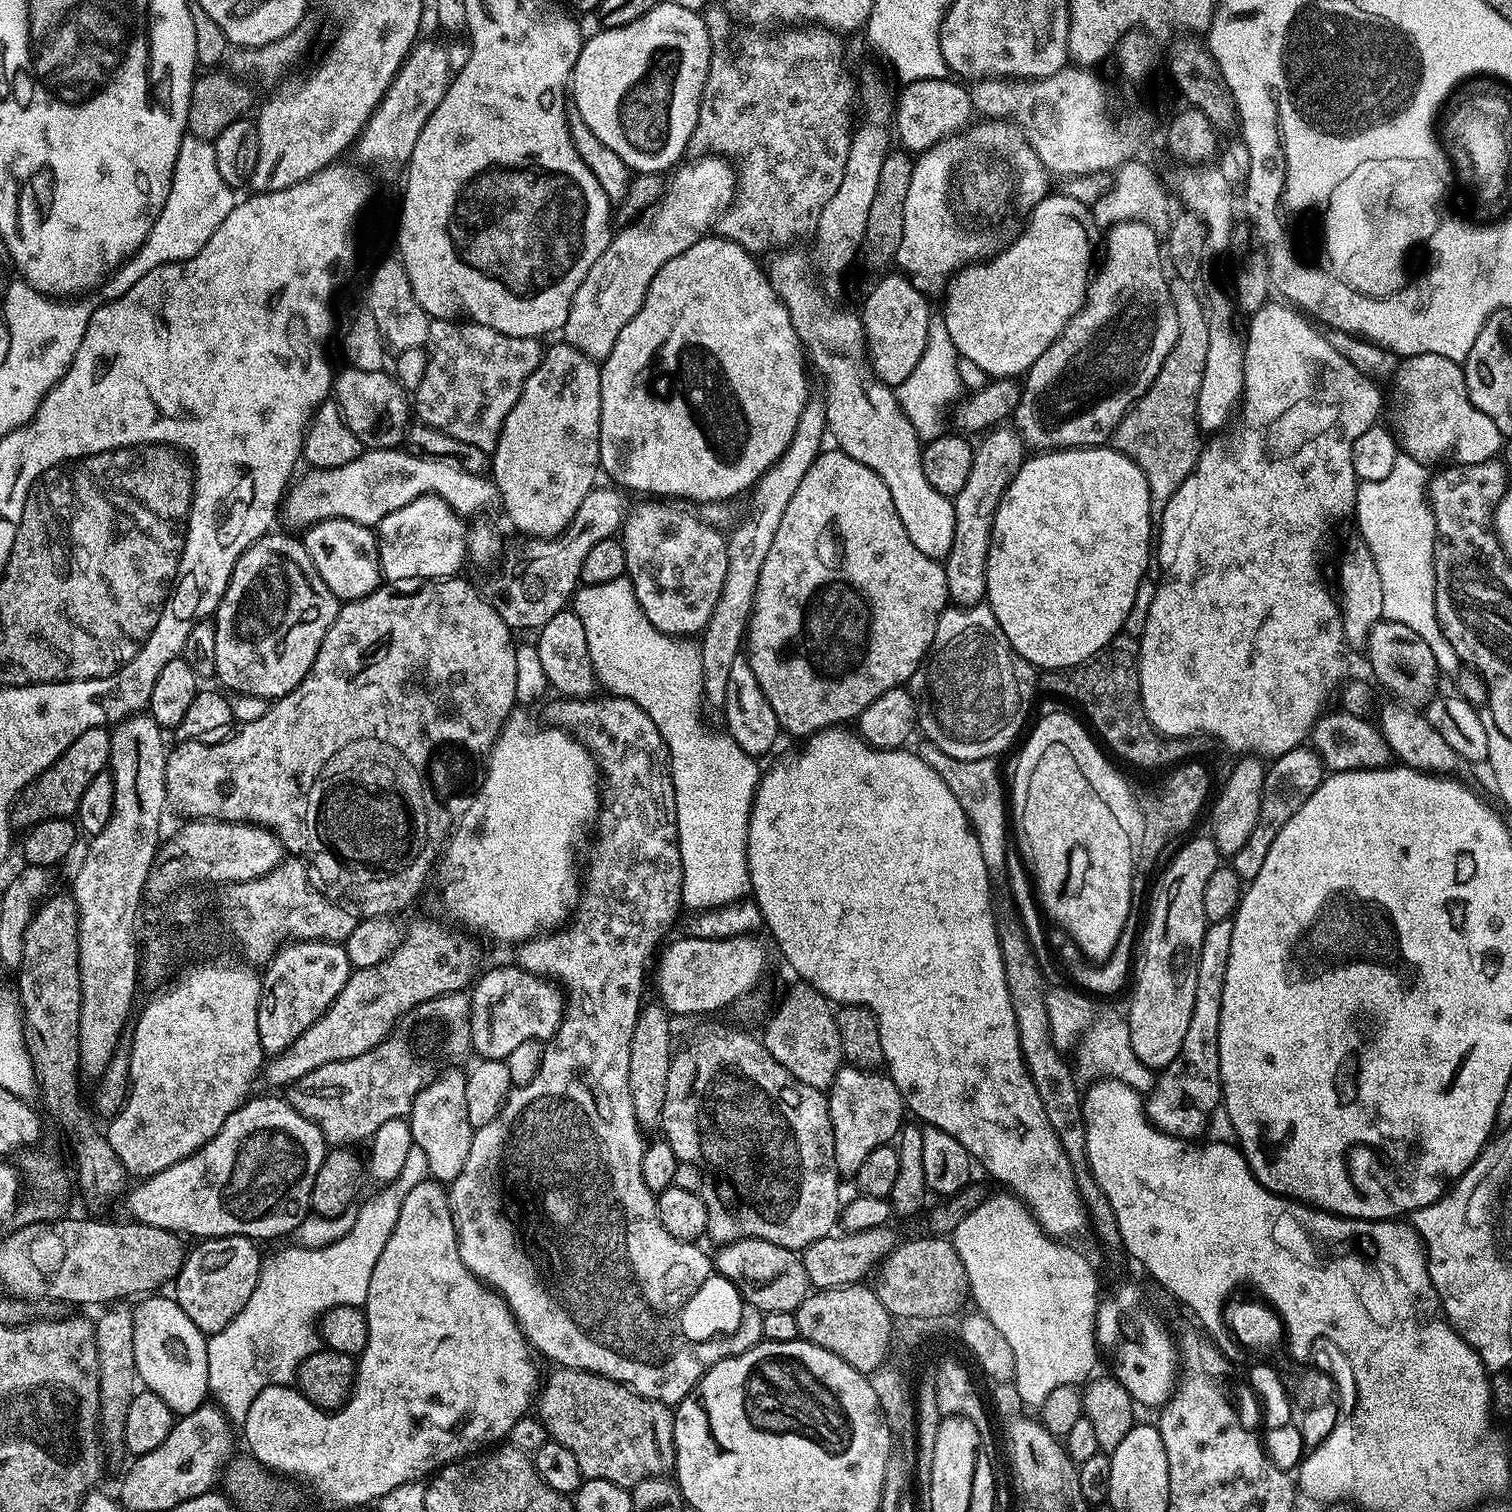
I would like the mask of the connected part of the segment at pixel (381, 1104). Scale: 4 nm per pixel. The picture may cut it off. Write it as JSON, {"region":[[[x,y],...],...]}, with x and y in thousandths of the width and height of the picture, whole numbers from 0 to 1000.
{"region":[[[309,655],[298,656],[294,659],[287,660],[284,663],[279,663],[276,665],[274,665],[274,668],[271,668],[267,673],[263,675],[259,681],[259,685],[256,685],[255,688],[250,692],[247,692],[245,694],[242,694],[242,697],[237,697],[237,700],[231,700],[226,702],[218,702],[216,705],[210,705],[210,708],[205,708],[205,710],[202,710],[202,713],[200,713],[197,716],[192,718],[190,720],[189,727],[190,729],[194,730],[200,738],[204,741],[207,741],[214,749],[215,755],[220,758],[234,758],[237,754],[243,755],[250,747],[250,745],[255,745],[255,742],[259,741],[267,741],[270,736],[272,735],[275,724],[278,723],[282,718],[284,718],[286,716],[290,714],[292,710],[297,708],[304,707],[304,704],[307,704],[310,700],[313,700],[313,692],[312,688],[312,663]]]}

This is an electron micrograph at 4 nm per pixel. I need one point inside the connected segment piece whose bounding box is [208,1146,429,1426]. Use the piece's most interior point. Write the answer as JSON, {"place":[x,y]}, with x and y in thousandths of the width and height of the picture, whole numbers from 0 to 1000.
{"place":[205,847]}

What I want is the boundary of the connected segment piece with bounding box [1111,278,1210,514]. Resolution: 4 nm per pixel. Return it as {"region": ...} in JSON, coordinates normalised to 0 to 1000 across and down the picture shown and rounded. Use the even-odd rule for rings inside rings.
{"region":[[[776,185],[774,188],[775,192],[775,199],[779,208],[779,224],[771,234],[771,239],[766,245],[763,253],[751,265],[751,267],[747,270],[746,273],[741,276],[740,282],[735,286],[735,293],[738,298],[743,302],[749,302],[755,311],[758,316],[758,321],[761,324],[761,332],[763,339],[769,339],[771,332],[776,329],[779,321],[784,319],[784,316],[791,310],[791,306],[795,298],[795,286],[791,281],[791,269],[792,269],[793,256],[795,254],[795,247],[798,244],[798,234],[800,233],[800,216],[798,215],[798,208],[796,207],[797,199],[794,194],[792,194],[788,191],[789,188],[785,185]]]}

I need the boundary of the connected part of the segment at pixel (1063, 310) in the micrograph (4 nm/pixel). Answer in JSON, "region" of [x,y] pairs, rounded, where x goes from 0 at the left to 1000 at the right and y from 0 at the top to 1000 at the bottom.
{"region":[[[691,130],[683,137],[677,151],[677,154],[661,168],[650,173],[644,173],[632,181],[624,196],[623,208],[626,218],[628,218],[628,226],[631,226],[634,235],[649,242],[654,250],[677,249],[700,224],[720,196],[722,166],[729,159],[729,151],[724,147],[722,137],[712,130]]]}

